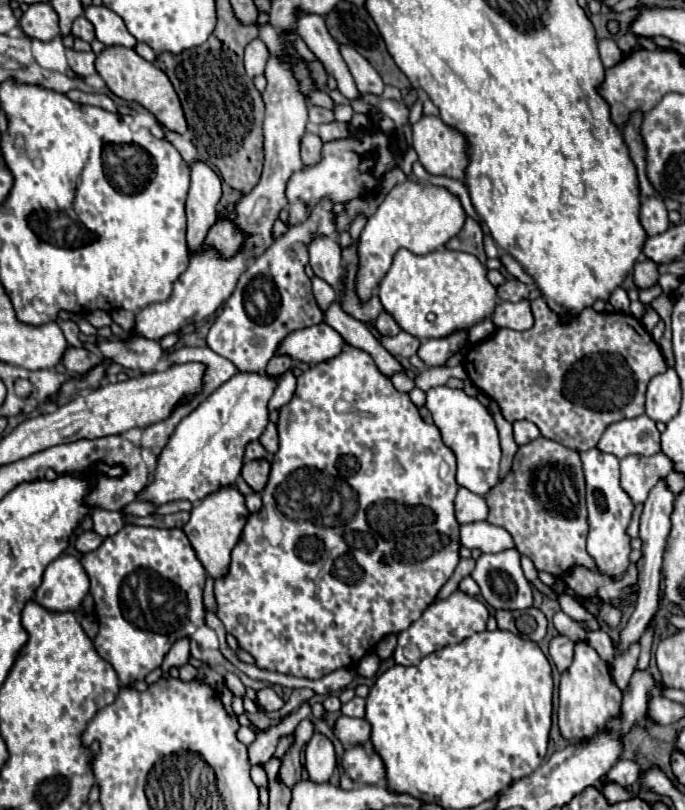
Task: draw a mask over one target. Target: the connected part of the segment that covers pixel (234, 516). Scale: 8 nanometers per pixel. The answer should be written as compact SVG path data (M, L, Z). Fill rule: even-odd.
M235 485L231 487L223 487L217 493L207 495L197 507L191 509L191 519L189 523L183 527L183 531L187 533L199 561L203 563L207 575L211 577L221 577L227 567L229 567L229 555L231 549L235 547L235 543L241 537L243 525L249 517L249 511L245 507L245 499L243 495L235 489Z

